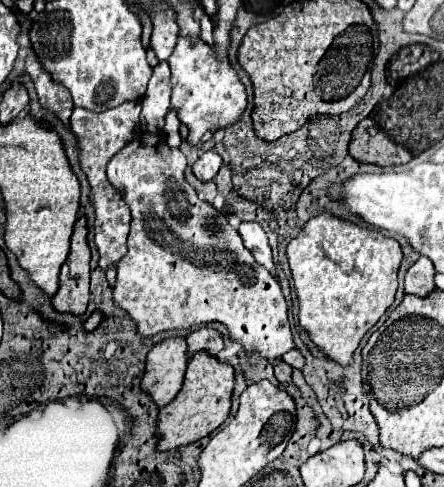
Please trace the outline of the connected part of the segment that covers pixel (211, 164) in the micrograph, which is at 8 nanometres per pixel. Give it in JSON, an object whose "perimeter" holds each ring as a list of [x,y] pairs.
{"perimeter":[[[213,150],[203,152],[203,154],[199,156],[199,160],[193,164],[193,174],[195,174],[201,182],[209,182],[209,180],[215,178],[215,174],[217,174],[219,168],[221,168],[221,164],[223,164],[223,160],[221,160],[221,156],[219,156],[217,152],[213,152]]]}

